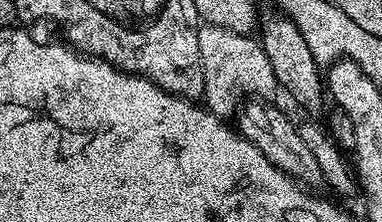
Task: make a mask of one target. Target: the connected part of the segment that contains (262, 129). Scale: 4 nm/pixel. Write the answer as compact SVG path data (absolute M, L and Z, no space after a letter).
M263 99L248 100L237 113L239 132L249 139L249 143L253 143L253 147L257 147L257 151L261 151L261 155L265 155L265 159L269 159L269 163L291 176L291 180L298 181L311 191L322 190L325 184L316 156L309 151L305 140L301 139L296 122L291 122L277 106L271 104L275 103Z

